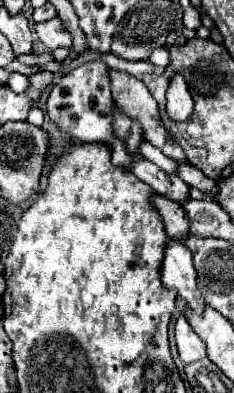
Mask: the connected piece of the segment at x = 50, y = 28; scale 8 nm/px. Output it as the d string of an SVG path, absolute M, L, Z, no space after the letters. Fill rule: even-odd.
M59 18L39 22L39 24L35 24L35 30L37 30L39 40L49 50L55 50L59 46L67 46L67 48L71 46L71 34L65 30L65 26L63 26L63 22L59 22Z

